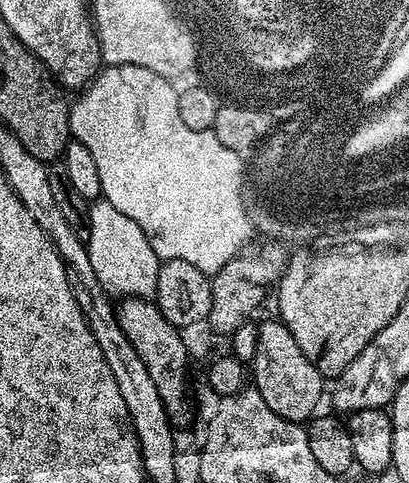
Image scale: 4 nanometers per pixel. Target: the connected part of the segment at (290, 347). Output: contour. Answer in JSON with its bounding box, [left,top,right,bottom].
[252,320,324,423]

